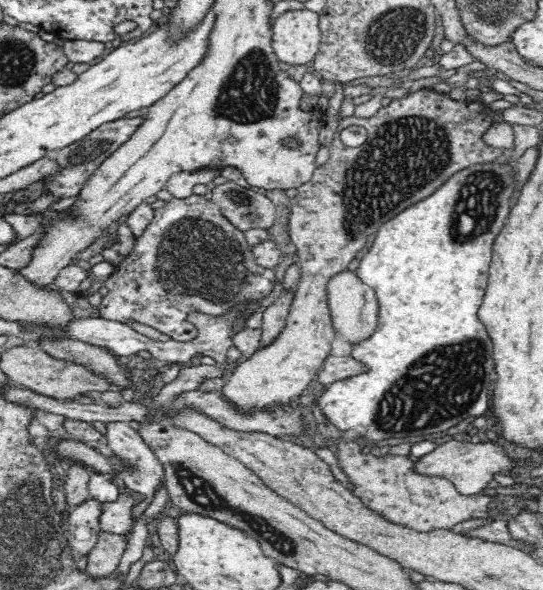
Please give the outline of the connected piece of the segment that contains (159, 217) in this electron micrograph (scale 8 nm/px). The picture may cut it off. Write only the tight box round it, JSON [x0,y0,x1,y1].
[98,194,277,342]

